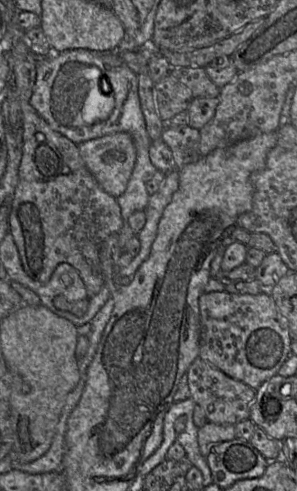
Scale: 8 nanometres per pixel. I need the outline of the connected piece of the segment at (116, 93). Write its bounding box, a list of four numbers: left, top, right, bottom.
[30,49,158,222]

